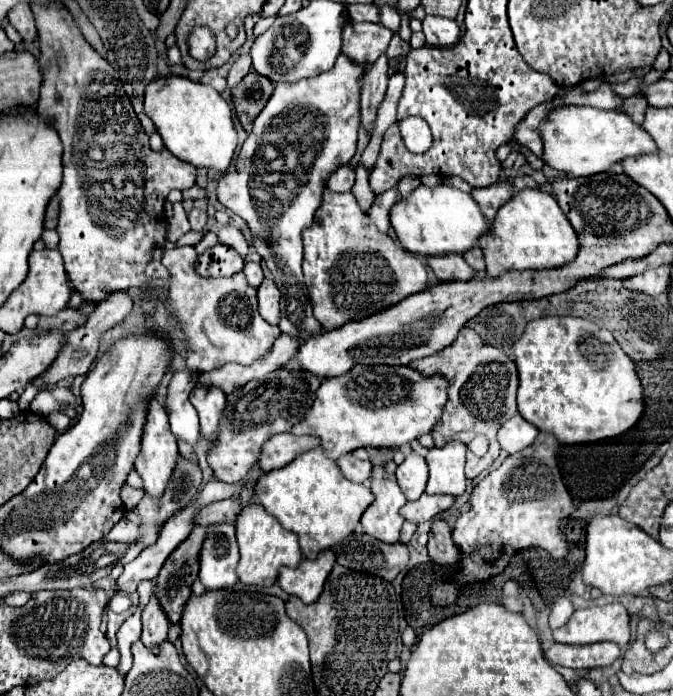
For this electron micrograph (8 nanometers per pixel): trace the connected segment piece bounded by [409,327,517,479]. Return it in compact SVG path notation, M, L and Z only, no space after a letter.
M469 327L461 331L457 341L445 351L439 351L437 355L417 359L409 363L411 369L419 371L421 375L429 377L433 371L449 381L447 387L447 403L443 407L443 415L433 427L431 435L435 445L443 445L447 441L461 441L465 445L471 443L475 435L485 435L489 439L489 451L485 457L475 457L471 451L467 451L467 471L465 475L469 479L477 479L485 469L491 467L491 463L499 457L501 447L497 441L497 429L501 427L505 417L513 417L517 413L515 403L515 391L517 391L517 367L511 357L507 357L505 351L483 343L483 339Z

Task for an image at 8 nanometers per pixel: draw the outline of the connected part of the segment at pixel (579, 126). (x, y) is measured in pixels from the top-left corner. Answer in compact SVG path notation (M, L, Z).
M557 107L553 115L547 115L545 123L539 127L543 139L543 155L541 159L553 167L555 171L567 173L571 177L587 177L601 171L607 171L613 163L623 161L625 157L635 157L643 153L653 153L655 145L651 135L635 125L629 115L611 109L597 109L597 107Z

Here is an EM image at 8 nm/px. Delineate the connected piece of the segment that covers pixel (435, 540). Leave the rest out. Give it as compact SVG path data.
M437 519L431 525L429 531L429 543L427 543L427 551L433 563L437 565L453 565L459 561L459 551L455 547L455 543L451 541L451 527L447 525L447 521Z

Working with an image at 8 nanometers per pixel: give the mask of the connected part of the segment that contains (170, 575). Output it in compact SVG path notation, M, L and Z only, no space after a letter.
M195 527L191 535L167 557L159 575L155 577L157 583L157 599L161 609L165 611L169 623L177 625L183 613L187 599L191 597L191 583L199 573L197 553L201 551L201 543L205 539L205 527Z

